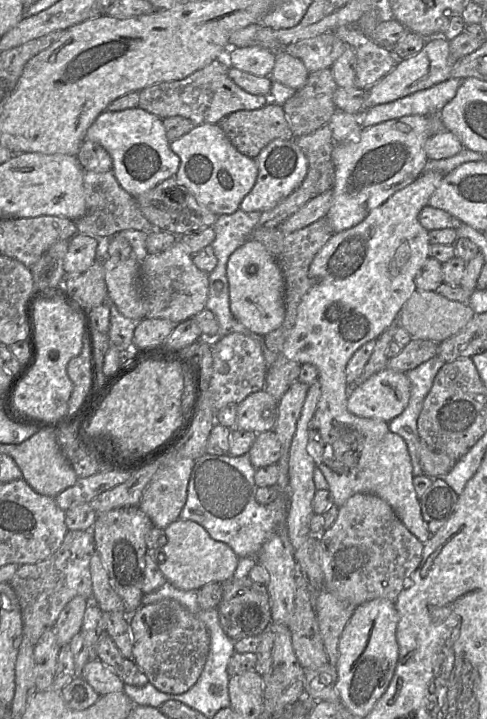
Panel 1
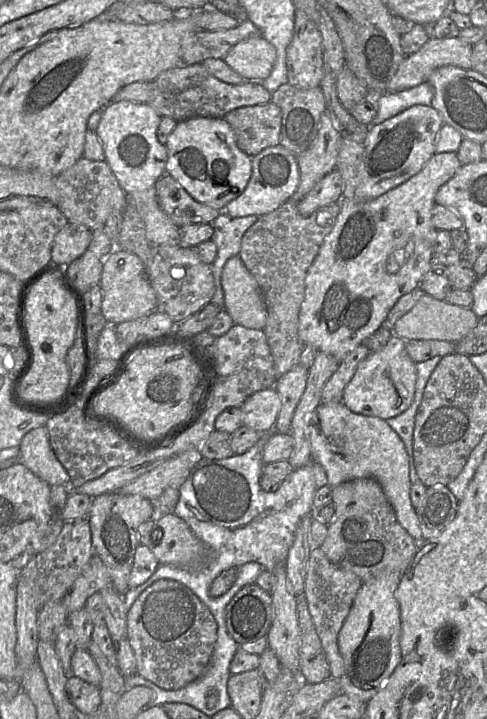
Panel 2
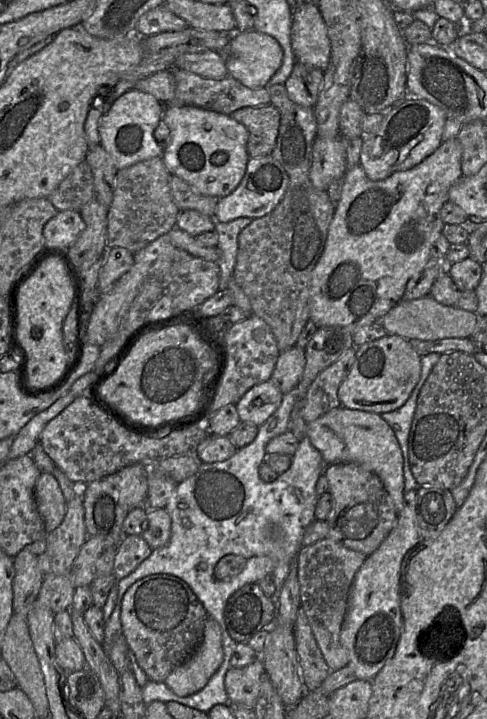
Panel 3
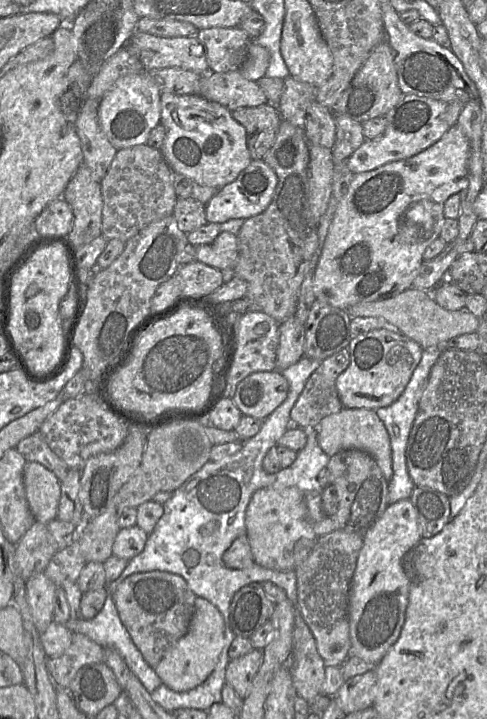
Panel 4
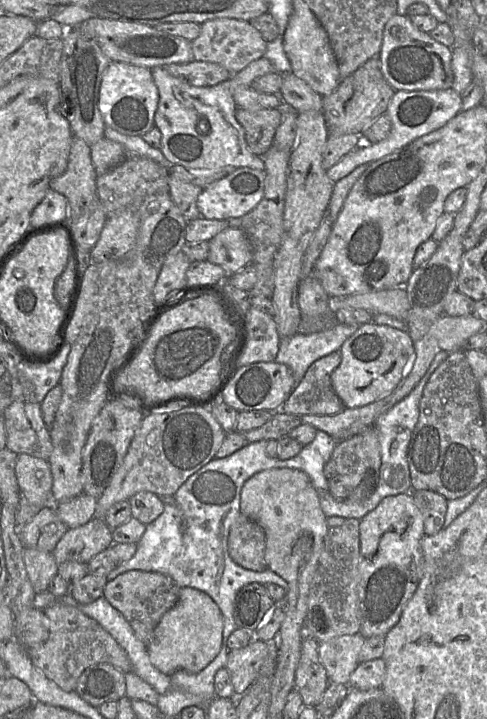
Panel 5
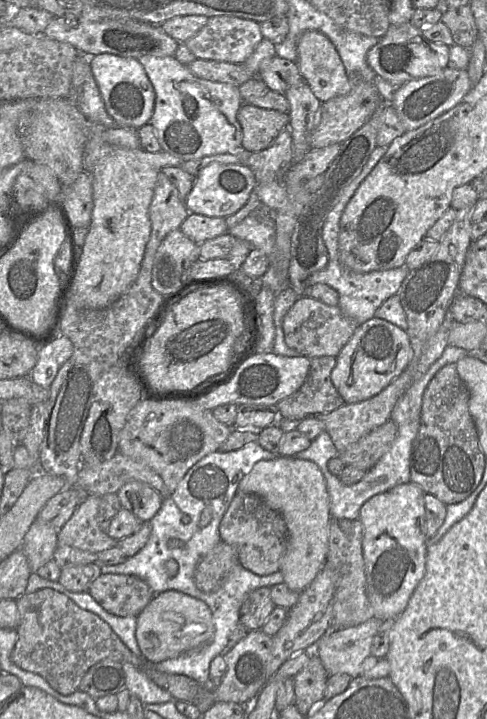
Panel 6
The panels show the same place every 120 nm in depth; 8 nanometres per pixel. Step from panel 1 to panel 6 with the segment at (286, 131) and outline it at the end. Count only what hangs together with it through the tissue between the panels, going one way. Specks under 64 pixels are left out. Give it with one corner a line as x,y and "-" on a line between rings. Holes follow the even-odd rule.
243,104
237,112
242,129
242,147
247,154
269,147
279,133
289,128
289,115
277,110

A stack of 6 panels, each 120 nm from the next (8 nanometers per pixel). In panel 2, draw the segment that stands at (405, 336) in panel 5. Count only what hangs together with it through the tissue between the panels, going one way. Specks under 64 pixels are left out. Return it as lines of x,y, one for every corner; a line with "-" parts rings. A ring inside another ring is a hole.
393,335
380,351
370,352
363,359
344,389
342,402
352,412
387,420
406,411
413,402
416,382
416,364
406,351
406,340

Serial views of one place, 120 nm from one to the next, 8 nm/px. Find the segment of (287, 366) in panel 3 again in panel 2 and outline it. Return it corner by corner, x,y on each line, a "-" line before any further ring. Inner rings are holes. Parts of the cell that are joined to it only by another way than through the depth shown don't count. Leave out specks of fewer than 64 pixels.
298,364
277,379
274,387
281,398
281,409
274,426
276,432
290,432
295,409
306,389
307,378
308,369

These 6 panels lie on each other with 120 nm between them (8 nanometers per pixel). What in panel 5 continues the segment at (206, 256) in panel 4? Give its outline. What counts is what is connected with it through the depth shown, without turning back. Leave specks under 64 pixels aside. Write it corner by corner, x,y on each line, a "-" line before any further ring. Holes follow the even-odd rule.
227,227
209,241
207,260
233,275
252,263
253,252
242,228

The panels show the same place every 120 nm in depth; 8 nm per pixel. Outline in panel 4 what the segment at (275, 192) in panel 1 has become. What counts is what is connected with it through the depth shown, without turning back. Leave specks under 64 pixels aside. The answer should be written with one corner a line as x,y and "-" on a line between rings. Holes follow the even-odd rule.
263,159
252,160
233,182
220,188
205,205
207,221
221,224
230,219
247,219
262,213
272,200
277,182
275,171

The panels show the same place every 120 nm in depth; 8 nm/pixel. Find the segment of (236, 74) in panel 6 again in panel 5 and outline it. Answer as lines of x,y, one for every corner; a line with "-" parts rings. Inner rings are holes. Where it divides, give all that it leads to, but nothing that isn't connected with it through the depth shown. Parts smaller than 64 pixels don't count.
194,60
189,63
169,64
163,67
173,76
199,87
215,86
232,76
225,67
206,61

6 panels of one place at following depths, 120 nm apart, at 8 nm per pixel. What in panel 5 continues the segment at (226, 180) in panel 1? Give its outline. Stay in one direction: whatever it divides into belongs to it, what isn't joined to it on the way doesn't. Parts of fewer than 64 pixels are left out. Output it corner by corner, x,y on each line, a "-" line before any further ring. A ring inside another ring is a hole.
263,56
215,86
199,87
173,76
163,66
152,68
152,76
159,91
155,126
162,133
160,150
170,165
182,165
191,171
220,171
228,166
264,170
263,158
248,149
245,130
236,120
237,106
233,93
238,86
251,86
256,78
274,70
271,62

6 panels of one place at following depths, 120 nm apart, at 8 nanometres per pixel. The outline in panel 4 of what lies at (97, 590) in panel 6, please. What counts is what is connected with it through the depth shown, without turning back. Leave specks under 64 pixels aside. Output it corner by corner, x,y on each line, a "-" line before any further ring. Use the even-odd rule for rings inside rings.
154,570
128,576
118,585
112,598
133,643
154,669
187,633
196,595
180,575

